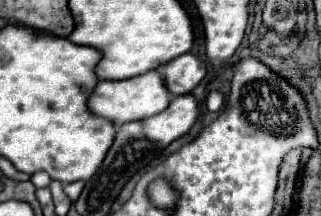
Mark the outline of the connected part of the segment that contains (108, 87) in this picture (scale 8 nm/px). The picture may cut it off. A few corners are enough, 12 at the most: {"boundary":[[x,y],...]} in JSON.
{"boundary":[[156,71],[98,81],[88,109],[114,125],[170,103]]}

